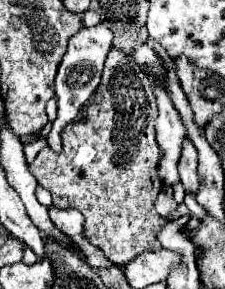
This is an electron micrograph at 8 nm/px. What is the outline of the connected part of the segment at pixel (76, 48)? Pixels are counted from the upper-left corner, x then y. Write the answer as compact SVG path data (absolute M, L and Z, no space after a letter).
M96 25L96 27L84 27L80 29L76 35L70 37L68 41L68 51L58 67L58 75L56 75L56 99L58 99L58 117L54 119L52 131L48 133L48 145L52 149L60 149L60 131L64 129L64 125L68 125L70 121L74 121L74 117L78 115L80 107L90 99L90 95L98 89L100 85L100 75L102 75L102 67L106 61L106 55L110 51L113 37L112 31L106 25Z

